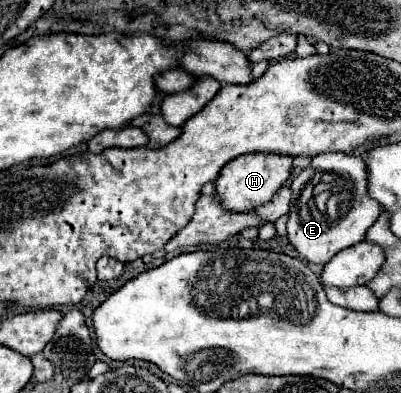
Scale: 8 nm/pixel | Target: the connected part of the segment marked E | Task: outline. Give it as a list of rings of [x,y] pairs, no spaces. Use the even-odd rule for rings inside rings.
[[[332,152],[318,154],[292,182],[292,206],[288,218],[288,240],[302,258],[314,264],[326,264],[336,252],[364,240],[366,230],[376,222],[382,206],[368,194],[368,168],[362,156]],[[342,190],[342,212],[326,212],[326,202]]]

